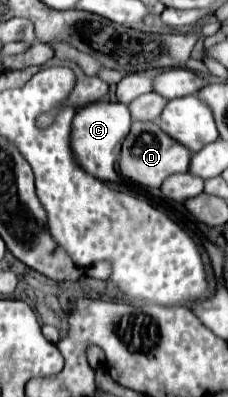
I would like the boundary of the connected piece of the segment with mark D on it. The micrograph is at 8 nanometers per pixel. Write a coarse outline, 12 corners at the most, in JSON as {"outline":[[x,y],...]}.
{"outline":[[135,121],[119,171],[145,189],[189,169],[191,153]]}

